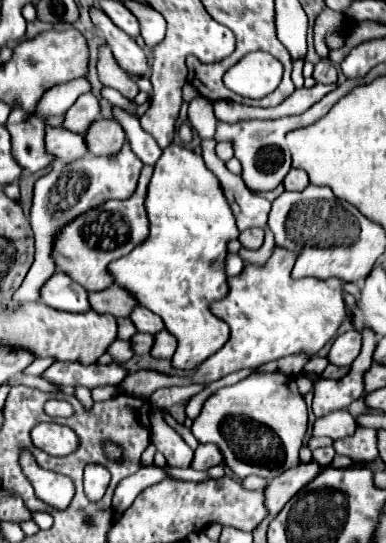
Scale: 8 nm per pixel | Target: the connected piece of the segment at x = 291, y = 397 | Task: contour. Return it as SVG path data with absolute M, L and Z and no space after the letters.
M280 371L254 373L236 385L218 389L206 399L202 413L192 423L192 435L198 443L218 445L226 467L238 479L248 475L274 479L298 465L306 429L308 411L298 391L296 377Z

